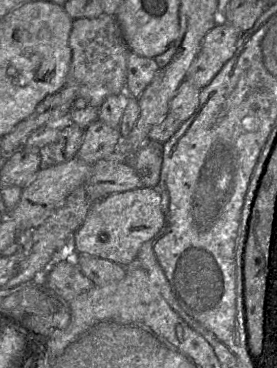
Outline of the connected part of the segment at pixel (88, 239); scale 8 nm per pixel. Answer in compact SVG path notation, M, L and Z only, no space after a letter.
M141 187L119 192L91 205L88 214L72 238L77 254L88 254L110 260L125 268L136 262L140 247L155 238L166 227L161 196L153 188Z

